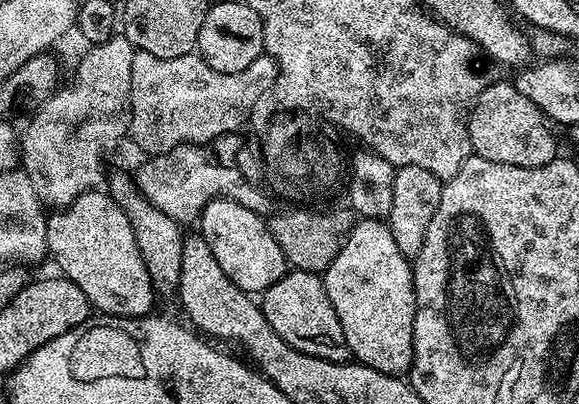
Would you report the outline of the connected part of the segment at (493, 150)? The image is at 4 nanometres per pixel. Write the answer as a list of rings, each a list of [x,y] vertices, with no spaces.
[[[488,83],[483,93],[478,96],[471,106],[471,115],[467,122],[471,150],[474,155],[489,158],[489,162],[501,162],[505,166],[525,166],[536,168],[545,166],[550,160],[556,159],[555,136],[551,133],[552,125],[536,104],[529,102],[525,94],[514,83],[495,84]]]

